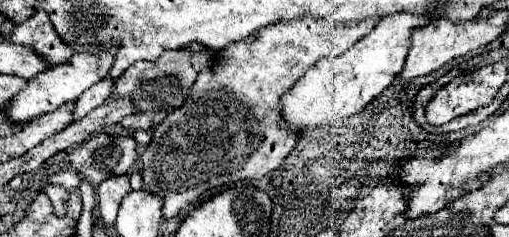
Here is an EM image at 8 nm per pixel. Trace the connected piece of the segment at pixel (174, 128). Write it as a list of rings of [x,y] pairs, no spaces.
[[[298,19],[296,23],[264,27],[264,31],[256,31],[256,35],[222,49],[220,67],[216,67],[212,75],[200,75],[200,79],[196,79],[184,105],[168,113],[168,117],[154,129],[152,141],[142,153],[142,183],[148,193],[158,195],[164,201],[162,217],[166,221],[176,217],[184,207],[200,201],[200,197],[212,187],[228,185],[230,181],[262,179],[278,169],[298,141],[298,135],[284,135],[284,131],[278,129],[280,95],[322,57],[334,57],[350,49],[372,29],[372,25],[374,21],[328,23],[326,19]]]

